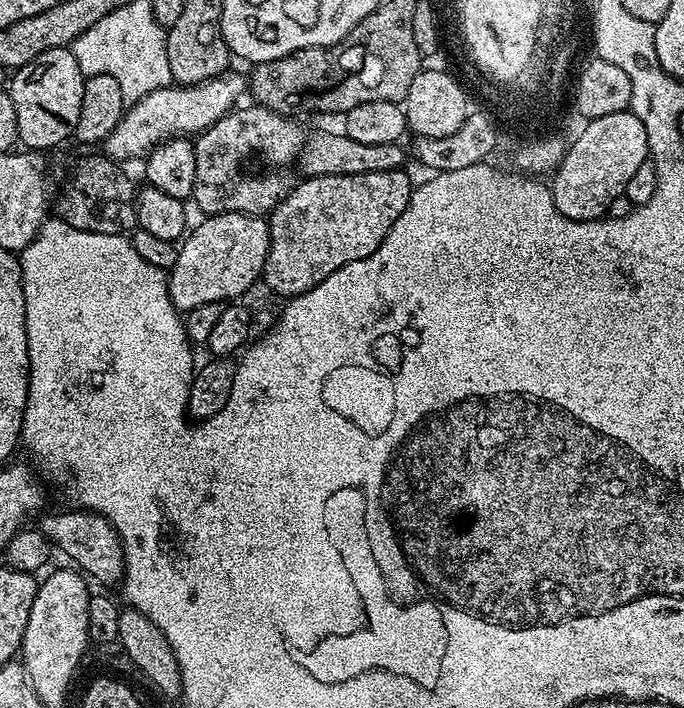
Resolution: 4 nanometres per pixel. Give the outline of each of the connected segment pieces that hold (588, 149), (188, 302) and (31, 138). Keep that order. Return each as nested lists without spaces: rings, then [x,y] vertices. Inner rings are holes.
[[[631,110],[606,114],[605,117],[587,121],[576,140],[565,149],[563,160],[550,180],[551,196],[558,212],[574,221],[595,222],[600,216],[607,215],[611,202],[621,199],[628,181],[632,180],[638,168],[649,159],[649,139],[646,128]]]
[[[223,212],[217,216],[204,216],[201,224],[191,229],[183,237],[182,243],[179,245],[176,261],[174,266],[168,272],[168,293],[172,299],[172,305],[181,313],[194,310],[194,306],[202,306],[203,304],[224,304],[225,302],[236,302],[241,299],[243,292],[248,292],[252,288],[252,283],[259,281],[264,275],[264,263],[266,262],[266,254],[270,250],[270,230],[268,229],[268,221],[264,216],[251,216],[245,212]]]
[[[71,47],[47,49],[32,62],[17,67],[11,76],[12,85],[7,85],[6,91],[14,102],[14,115],[18,117],[19,143],[28,150],[44,150],[40,148],[56,148],[63,140],[71,141],[78,126],[78,113],[82,111],[82,90],[86,79]]]

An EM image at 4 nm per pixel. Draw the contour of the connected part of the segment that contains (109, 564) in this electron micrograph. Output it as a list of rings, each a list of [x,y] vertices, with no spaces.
[[[71,511],[60,512],[57,516],[48,516],[44,521],[39,521],[40,531],[59,551],[61,548],[73,560],[69,561],[81,573],[87,574],[93,581],[96,579],[100,584],[119,585],[124,578],[124,543],[120,541],[114,526],[106,517],[97,512]]]

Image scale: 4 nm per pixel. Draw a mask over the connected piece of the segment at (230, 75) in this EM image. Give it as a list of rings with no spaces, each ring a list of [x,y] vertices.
[[[229,70],[222,76],[215,76],[206,82],[169,86],[148,94],[146,98],[135,101],[125,111],[116,129],[109,134],[102,148],[112,160],[125,162],[131,156],[147,157],[153,148],[173,139],[173,136],[191,137],[208,129],[241,103],[240,95],[246,92],[246,80],[235,70]]]

